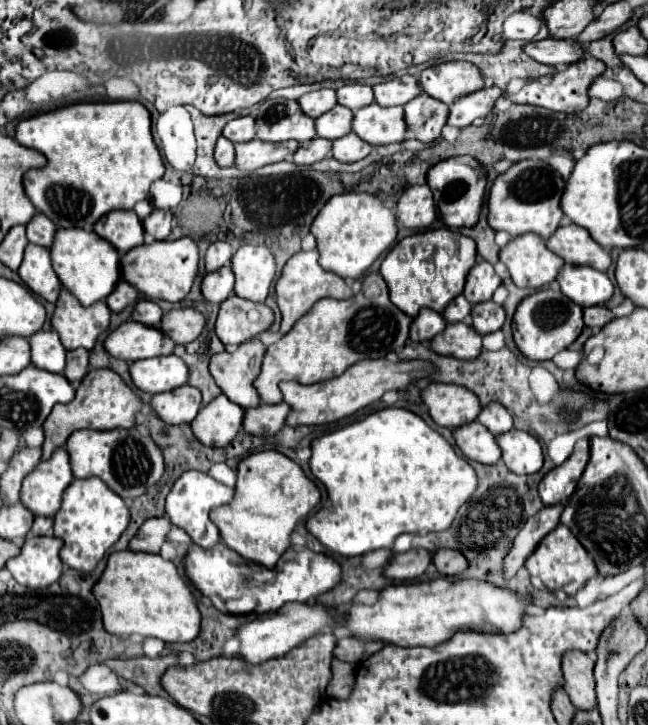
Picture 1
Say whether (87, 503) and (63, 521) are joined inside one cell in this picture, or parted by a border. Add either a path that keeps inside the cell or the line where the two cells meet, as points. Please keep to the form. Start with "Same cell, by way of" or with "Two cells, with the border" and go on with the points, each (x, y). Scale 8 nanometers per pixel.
Same cell, by way of (70, 516), (59, 518)

